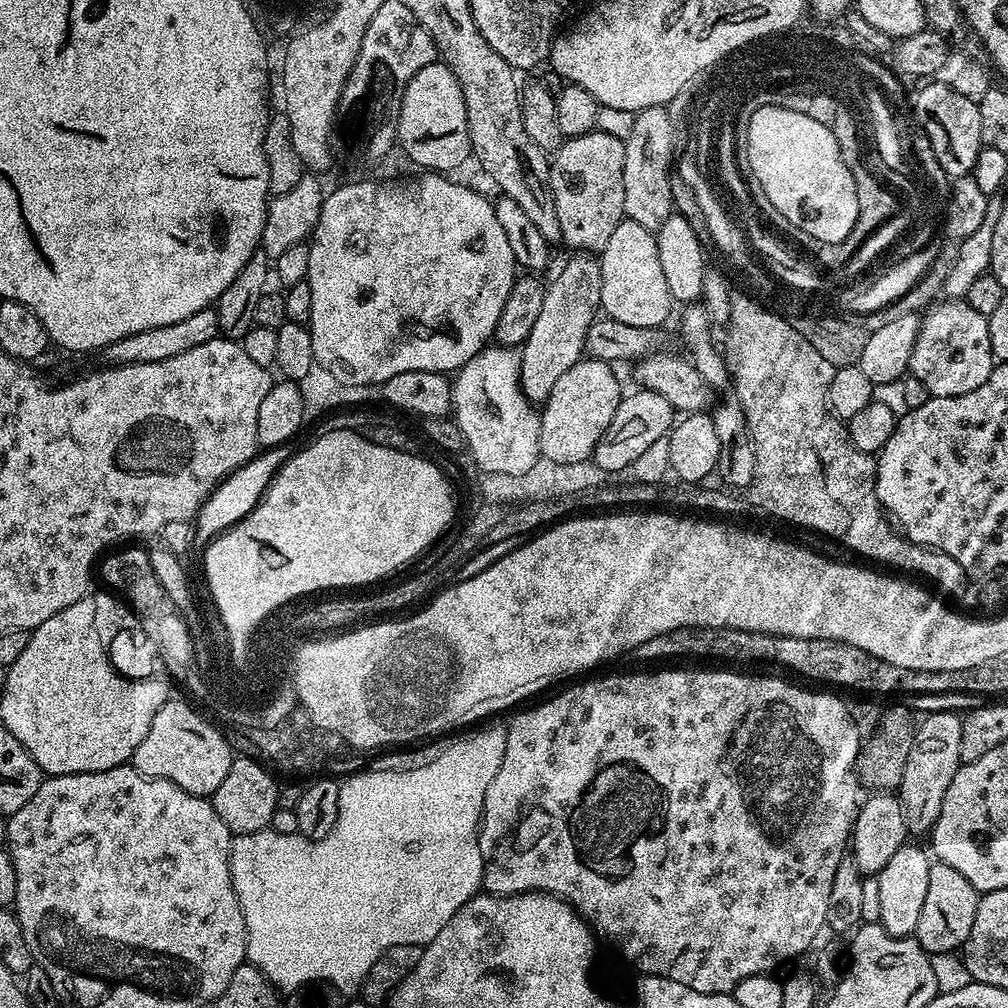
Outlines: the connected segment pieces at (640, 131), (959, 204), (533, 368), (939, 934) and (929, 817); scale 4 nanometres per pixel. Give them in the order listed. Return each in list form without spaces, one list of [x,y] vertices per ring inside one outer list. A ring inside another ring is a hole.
[[[667,107],[643,108],[636,113],[634,130],[624,139],[624,215],[638,226],[657,229],[667,216],[673,215],[670,173],[674,168],[674,147],[671,138],[670,114]]]
[[[970,174],[957,176],[951,181],[947,211],[942,220],[944,241],[939,241],[934,262],[930,262],[930,270],[926,270],[926,274],[922,274],[922,278],[918,278],[918,282],[914,282],[914,286],[910,286],[910,290],[906,290],[906,294],[902,294],[902,298],[890,302],[877,312],[863,313],[858,320],[861,329],[873,332],[878,330],[878,326],[886,326],[886,322],[894,322],[894,318],[902,318],[902,314],[923,313],[941,299],[946,286],[946,278],[950,278],[950,270],[954,266],[954,261],[958,259],[958,250],[961,248],[962,242],[966,242],[966,238],[970,238],[970,234],[974,234],[974,230],[978,230],[978,226],[982,226],[982,218],[986,218],[988,197],[986,194],[982,194],[978,182],[974,182],[974,178]]]
[[[572,254],[572,257],[564,264],[564,269],[557,274],[544,289],[542,298],[542,311],[538,313],[538,318],[534,322],[534,330],[523,342],[519,349],[520,354],[520,388],[524,391],[525,398],[533,405],[543,405],[548,399],[550,390],[574,366],[582,359],[586,352],[586,343],[588,340],[588,327],[592,325],[593,320],[597,319],[598,309],[600,308],[600,295],[602,294],[602,270],[600,261],[592,254]]]
[[[939,862],[930,866],[930,883],[926,885],[926,902],[922,902],[922,915],[918,917],[915,930],[916,941],[924,951],[956,952],[963,949],[966,938],[970,938],[970,929],[974,926],[974,914],[978,914],[978,902],[981,893],[977,892],[958,870]]]
[[[932,712],[924,721],[916,724],[914,742],[906,758],[906,770],[902,770],[902,782],[898,789],[900,805],[906,818],[909,833],[931,833],[938,814],[942,814],[942,801],[946,790],[958,774],[962,763],[962,719],[952,712]]]

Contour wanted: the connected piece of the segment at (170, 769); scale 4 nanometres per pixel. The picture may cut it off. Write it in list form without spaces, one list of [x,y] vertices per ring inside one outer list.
[[[169,698],[162,710],[154,714],[154,722],[150,722],[146,738],[138,742],[130,764],[143,776],[169,780],[190,794],[211,797],[222,786],[222,778],[226,778],[233,759],[234,752],[228,749],[223,734],[214,725],[207,724],[190,705]]]

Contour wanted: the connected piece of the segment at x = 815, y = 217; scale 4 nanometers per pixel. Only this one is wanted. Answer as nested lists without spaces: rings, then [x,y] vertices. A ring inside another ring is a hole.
[[[758,113],[752,136],[746,141],[752,152],[750,169],[765,192],[765,201],[798,230],[806,230],[818,242],[845,240],[858,222],[858,194],[852,169],[836,150],[836,139],[827,123],[814,122],[806,114]]]

